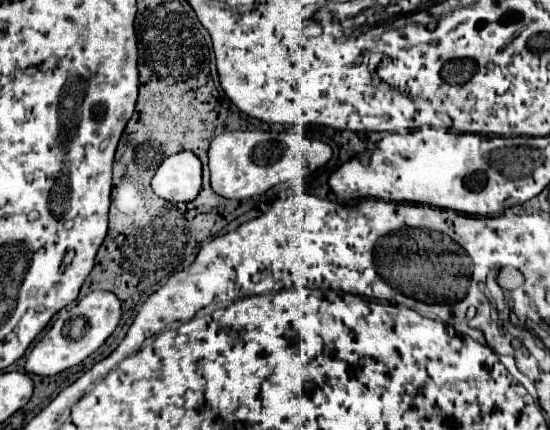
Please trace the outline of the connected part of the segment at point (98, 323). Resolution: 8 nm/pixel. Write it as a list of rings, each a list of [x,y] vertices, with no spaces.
[[[93,291],[83,299],[67,305],[55,315],[51,329],[27,355],[27,365],[25,365],[27,373],[57,375],[73,365],[79,365],[85,357],[89,357],[105,343],[105,339],[119,325],[119,319],[121,319],[121,301],[111,291]]]

